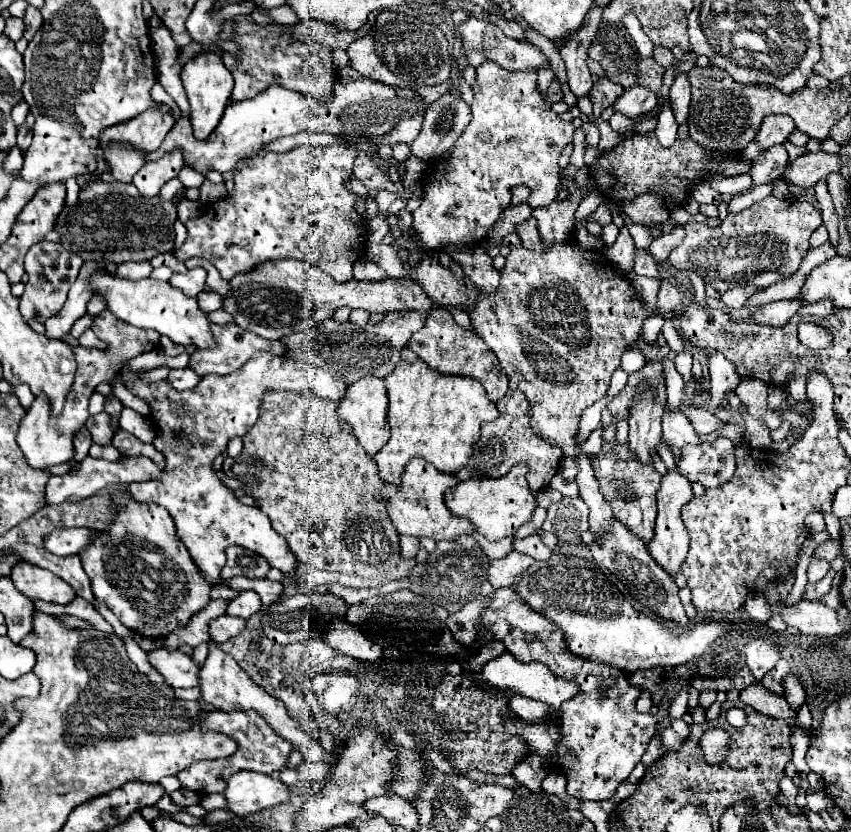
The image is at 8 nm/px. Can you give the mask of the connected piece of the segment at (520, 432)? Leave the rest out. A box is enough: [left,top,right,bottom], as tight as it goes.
[456,390,562,492]

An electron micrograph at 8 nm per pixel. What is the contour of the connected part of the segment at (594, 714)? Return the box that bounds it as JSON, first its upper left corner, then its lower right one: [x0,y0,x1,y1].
[488,622,656,800]

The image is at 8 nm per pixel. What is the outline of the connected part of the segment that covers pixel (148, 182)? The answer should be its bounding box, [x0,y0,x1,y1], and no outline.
[132,150,184,196]

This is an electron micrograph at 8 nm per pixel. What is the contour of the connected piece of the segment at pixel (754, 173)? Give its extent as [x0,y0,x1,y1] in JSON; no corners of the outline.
[750,144,788,184]

